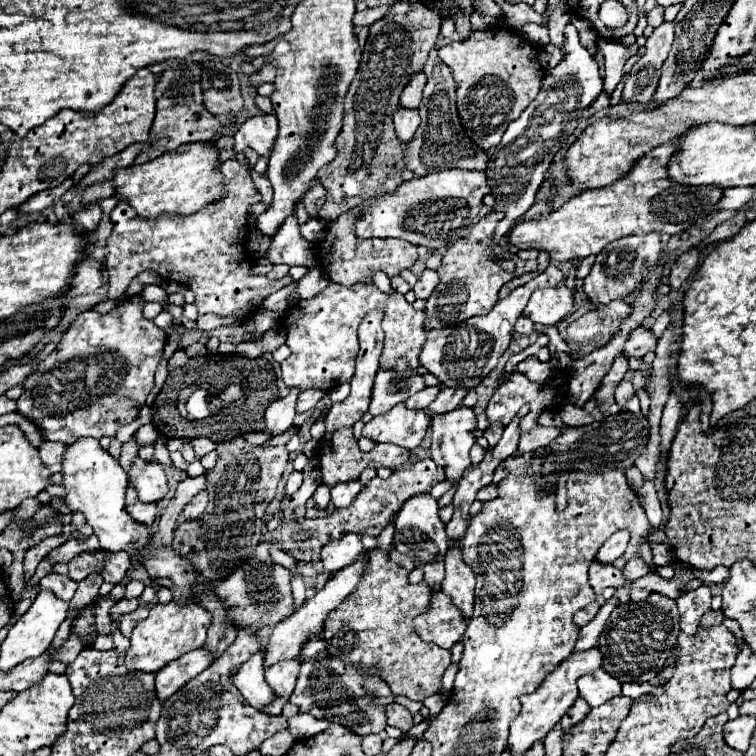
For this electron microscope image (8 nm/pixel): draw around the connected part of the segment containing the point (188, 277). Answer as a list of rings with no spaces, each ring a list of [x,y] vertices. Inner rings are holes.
[[[228,160],[222,162],[222,174],[228,190],[226,198],[202,208],[192,216],[164,214],[156,220],[142,220],[136,216],[130,204],[118,202],[110,216],[114,230],[106,242],[108,254],[104,258],[104,266],[110,276],[108,298],[118,298],[124,294],[132,278],[144,270],[154,270],[164,280],[190,288],[196,294],[194,304],[198,314],[212,312],[218,316],[232,316],[254,296],[266,296],[266,292],[276,292],[282,288],[282,280],[270,282],[266,276],[250,274],[254,262],[244,248],[246,234],[240,234],[236,240],[236,228],[246,230],[250,204],[260,202],[260,192],[250,178],[250,170],[238,160]]]

